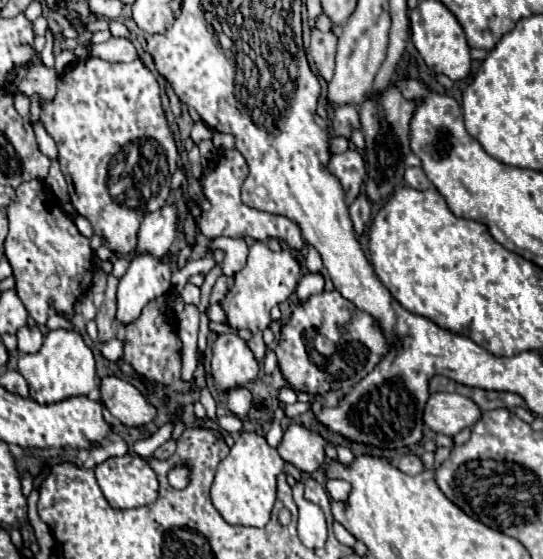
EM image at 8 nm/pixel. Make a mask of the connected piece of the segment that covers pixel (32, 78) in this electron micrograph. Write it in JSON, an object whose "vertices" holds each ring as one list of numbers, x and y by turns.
{"vertices":[[36,60,16,90,24,92,26,96,38,94,40,100,44,100,44,98,52,98,52,94,56,94,56,80,58,80,56,70,44,66,42,60]]}

